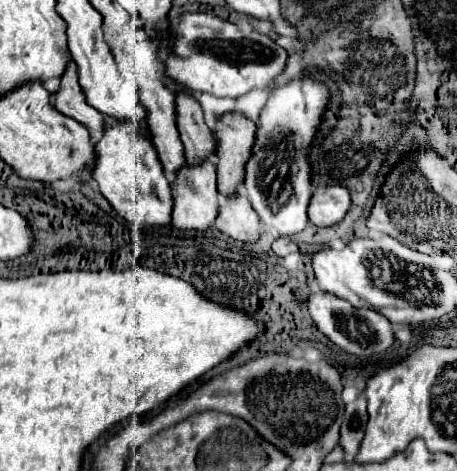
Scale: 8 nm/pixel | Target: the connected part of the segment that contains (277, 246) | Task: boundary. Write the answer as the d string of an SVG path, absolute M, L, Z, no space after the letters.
M276 239L272 243L272 251L274 251L276 257L286 257L290 253L296 253L298 247L296 247L296 243L292 239Z

